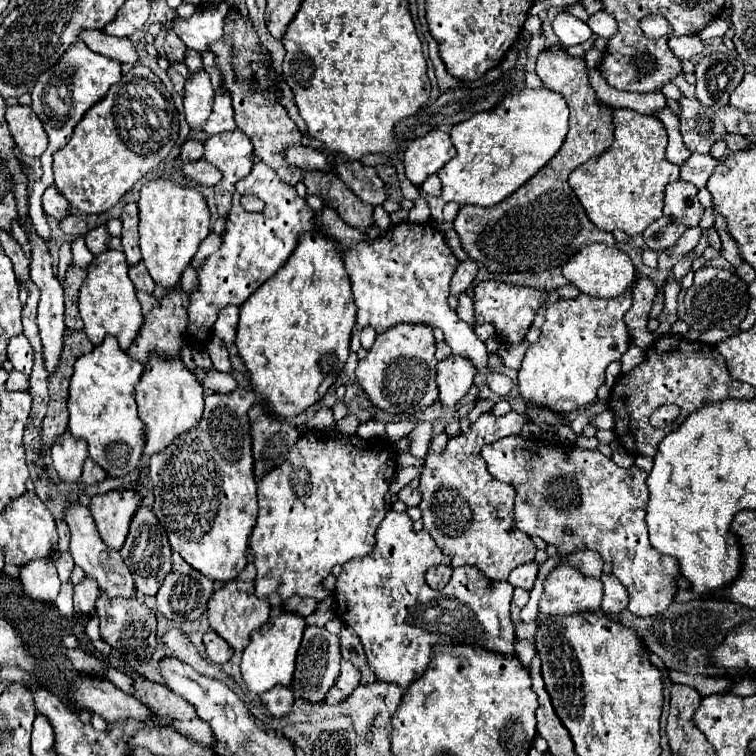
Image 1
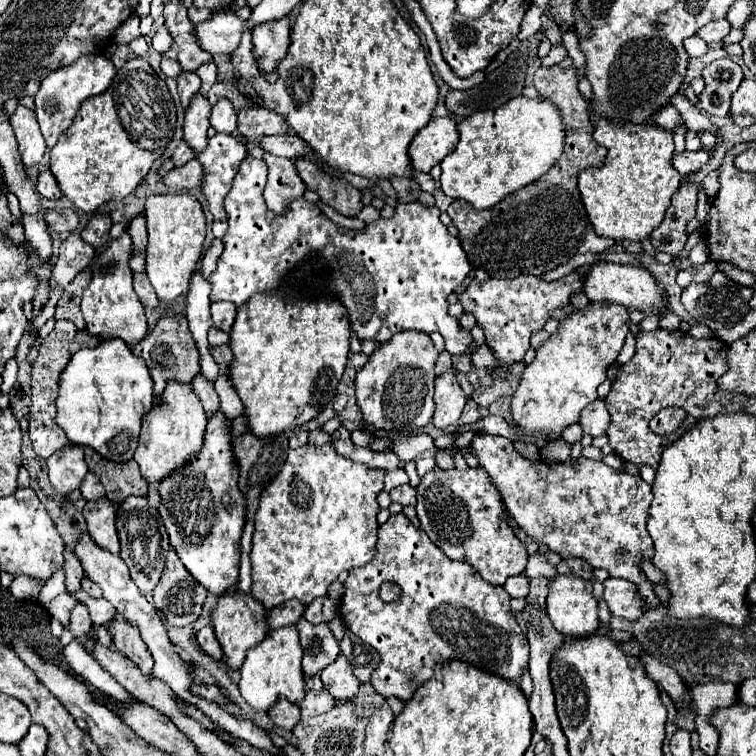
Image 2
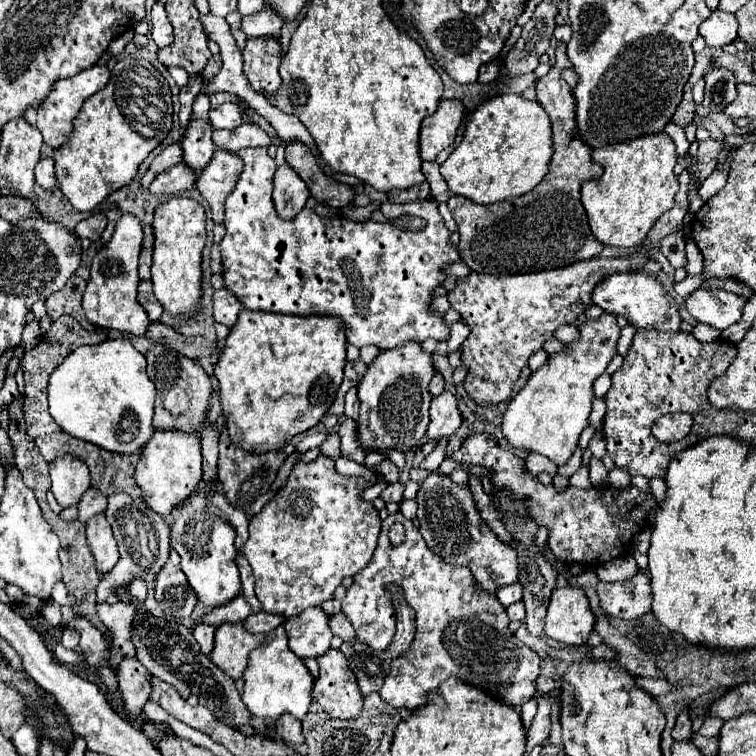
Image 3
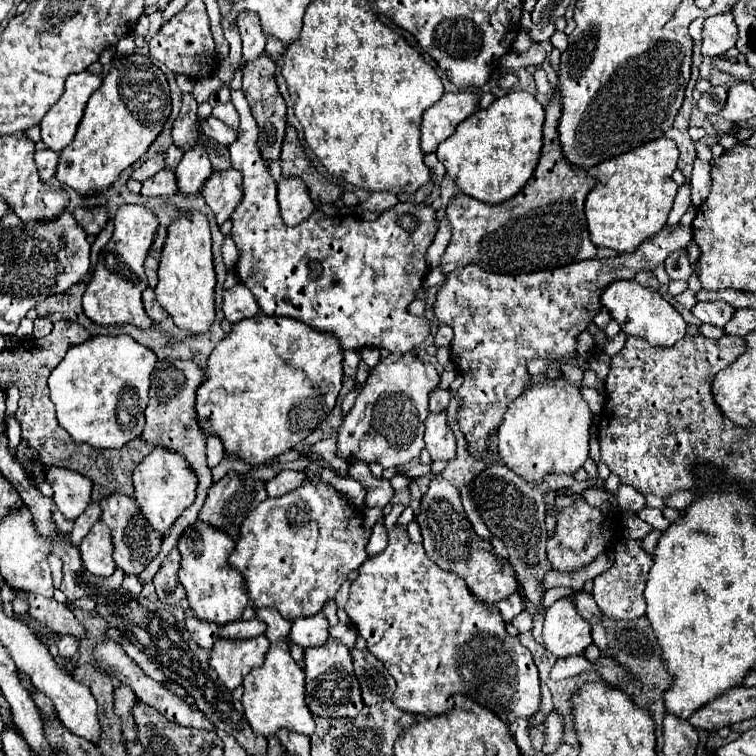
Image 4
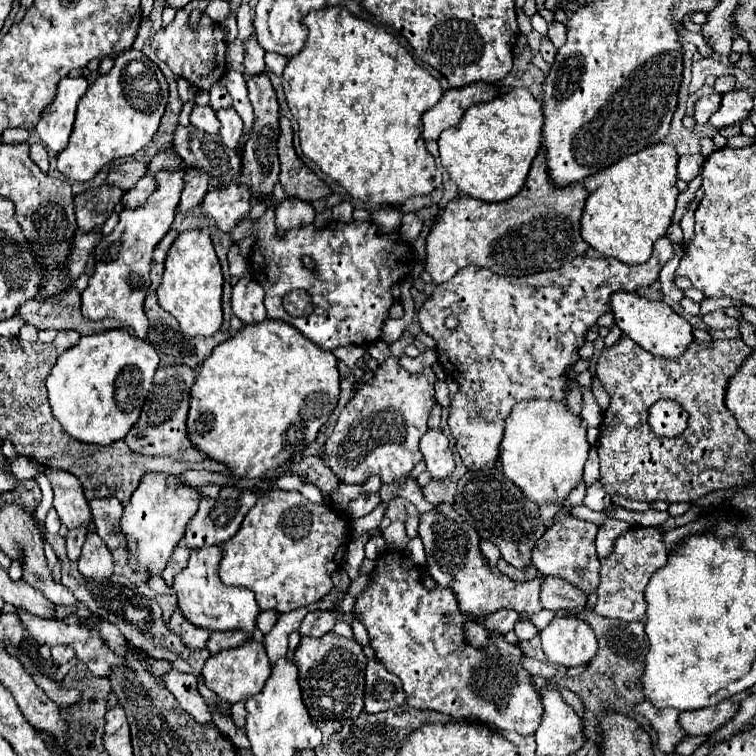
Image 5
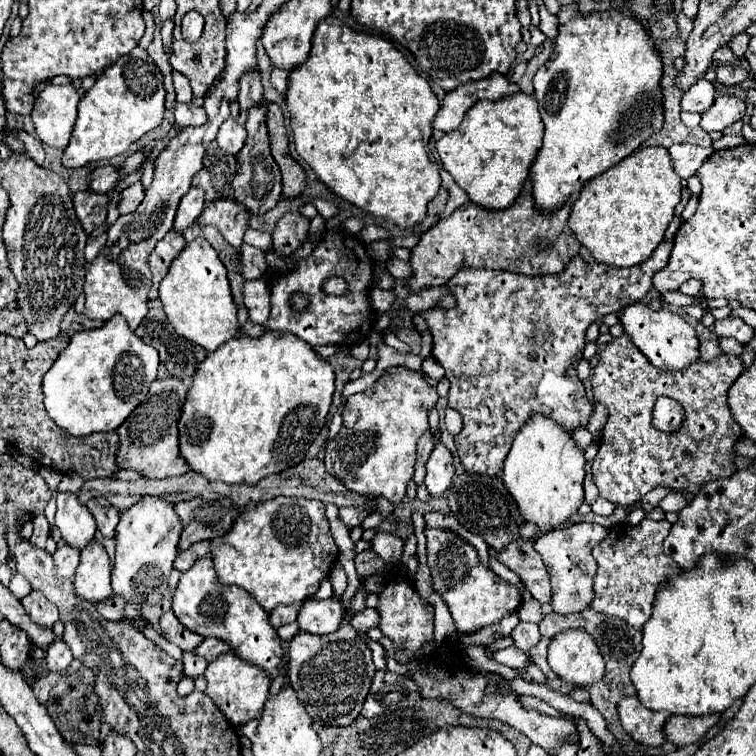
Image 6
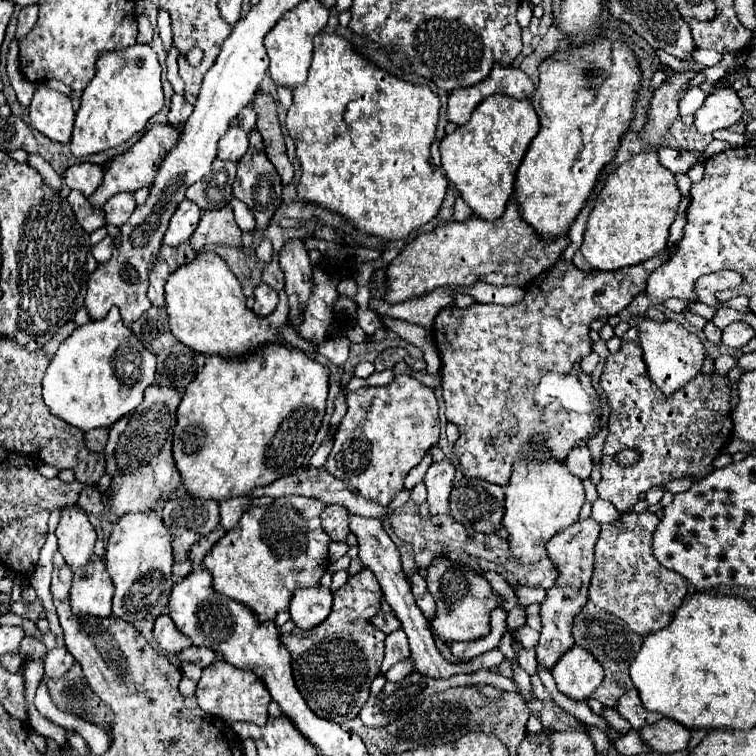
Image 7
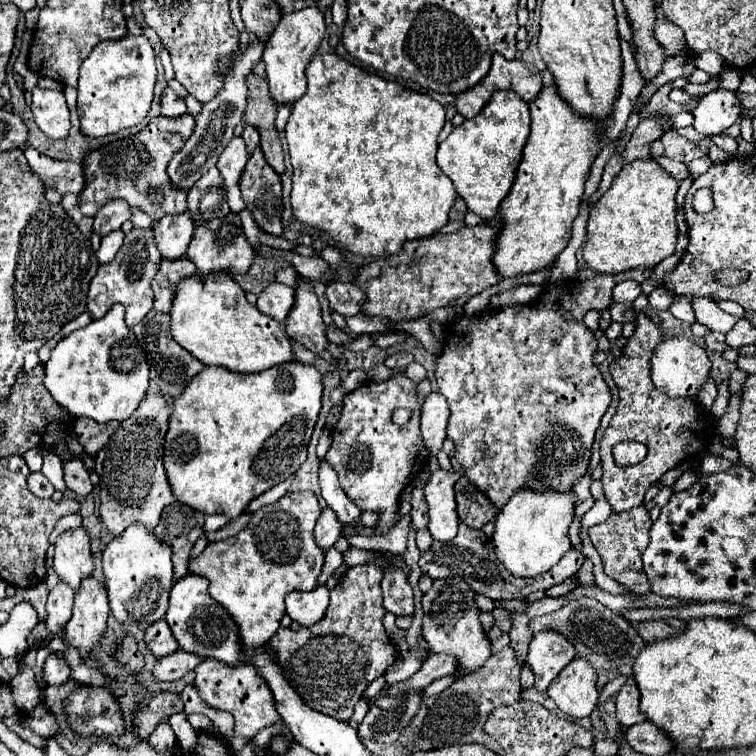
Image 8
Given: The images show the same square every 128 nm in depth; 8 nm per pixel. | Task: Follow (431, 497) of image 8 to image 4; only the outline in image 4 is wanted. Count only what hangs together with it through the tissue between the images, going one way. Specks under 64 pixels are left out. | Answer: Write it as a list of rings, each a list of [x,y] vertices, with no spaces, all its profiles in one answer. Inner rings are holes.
[[[446,412],[428,414],[428,418],[424,420],[424,426],[426,426],[424,442],[432,460],[450,462],[454,458],[456,440],[452,436],[452,430],[446,424]]]

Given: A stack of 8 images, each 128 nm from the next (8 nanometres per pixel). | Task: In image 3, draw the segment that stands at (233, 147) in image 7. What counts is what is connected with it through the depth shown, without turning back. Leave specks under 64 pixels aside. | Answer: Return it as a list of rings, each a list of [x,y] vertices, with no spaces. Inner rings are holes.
[[[226,102],[226,104],[210,110],[210,124],[214,128],[232,130],[232,128],[238,128],[242,122],[244,122],[242,120],[242,110],[234,102]]]

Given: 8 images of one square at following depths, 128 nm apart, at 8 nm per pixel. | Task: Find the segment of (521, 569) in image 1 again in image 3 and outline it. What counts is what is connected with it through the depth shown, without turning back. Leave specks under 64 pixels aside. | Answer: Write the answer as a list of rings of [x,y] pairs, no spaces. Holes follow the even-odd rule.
[[[518,582],[514,586],[504,586],[502,590],[496,592],[496,596],[498,596],[500,604],[504,608],[508,608],[508,606],[512,606],[512,604],[516,604],[516,602],[522,600],[522,586]]]

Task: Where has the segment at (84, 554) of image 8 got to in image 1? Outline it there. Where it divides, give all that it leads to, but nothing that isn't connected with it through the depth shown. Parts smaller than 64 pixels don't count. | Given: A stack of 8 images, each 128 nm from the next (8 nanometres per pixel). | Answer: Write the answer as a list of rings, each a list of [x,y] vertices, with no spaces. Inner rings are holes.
[[[64,432],[62,438],[52,446],[52,462],[62,482],[78,482],[82,474],[82,464],[88,458],[86,442]]]

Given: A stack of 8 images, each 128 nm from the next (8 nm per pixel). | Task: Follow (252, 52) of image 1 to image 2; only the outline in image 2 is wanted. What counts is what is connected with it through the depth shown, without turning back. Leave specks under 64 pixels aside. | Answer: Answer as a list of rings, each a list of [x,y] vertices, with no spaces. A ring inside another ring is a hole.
[[[252,106],[238,114],[238,132],[246,138],[258,138],[264,134],[288,134],[288,124],[282,116],[262,106]],[[266,154],[264,160],[268,164],[268,184],[264,188],[264,200],[272,212],[282,214],[286,212],[286,206],[294,202],[294,198],[304,196],[306,186],[296,174],[294,162],[272,154]]]

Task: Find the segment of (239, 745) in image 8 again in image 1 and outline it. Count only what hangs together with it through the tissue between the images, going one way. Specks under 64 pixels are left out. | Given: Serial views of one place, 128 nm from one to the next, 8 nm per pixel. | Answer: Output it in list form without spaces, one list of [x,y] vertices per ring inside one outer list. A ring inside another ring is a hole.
[[[236,578],[222,584],[208,600],[210,628],[216,634],[220,634],[220,638],[224,638],[234,648],[234,652],[242,652],[250,642],[250,634],[254,630],[260,630],[260,626],[264,626],[268,618],[270,618],[270,604],[254,596],[254,582],[248,582],[248,580],[244,582]]]

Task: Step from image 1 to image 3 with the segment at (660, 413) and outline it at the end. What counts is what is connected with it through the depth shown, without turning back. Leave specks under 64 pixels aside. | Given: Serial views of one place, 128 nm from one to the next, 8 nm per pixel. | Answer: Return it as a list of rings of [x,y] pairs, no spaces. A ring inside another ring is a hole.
[[[674,412],[674,414],[662,416],[662,418],[658,418],[654,422],[652,434],[660,442],[676,442],[676,440],[682,440],[690,432],[690,426],[692,426],[690,414],[686,414],[686,412]]]

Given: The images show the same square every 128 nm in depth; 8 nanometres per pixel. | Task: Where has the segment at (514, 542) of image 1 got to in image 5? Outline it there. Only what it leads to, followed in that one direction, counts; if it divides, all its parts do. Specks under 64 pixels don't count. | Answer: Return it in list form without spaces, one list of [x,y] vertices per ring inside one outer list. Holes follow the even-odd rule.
[[[438,504],[434,510],[422,514],[418,534],[424,542],[428,572],[442,588],[450,588],[456,594],[460,614],[478,620],[502,608],[516,610],[518,614],[534,614],[542,610],[538,600],[540,578],[534,578],[530,582],[514,582],[512,578],[498,576],[494,570],[490,570],[486,558],[478,548],[478,532],[472,526],[462,524],[460,516],[450,504]]]

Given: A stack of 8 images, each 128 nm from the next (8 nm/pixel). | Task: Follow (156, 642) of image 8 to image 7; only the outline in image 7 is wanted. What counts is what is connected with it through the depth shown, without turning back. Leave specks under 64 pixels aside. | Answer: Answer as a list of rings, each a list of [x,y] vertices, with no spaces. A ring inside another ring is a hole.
[[[162,614],[156,618],[154,622],[154,630],[152,630],[156,642],[160,644],[160,648],[168,654],[178,654],[180,650],[192,646],[192,642],[188,638],[184,638],[184,634],[180,634],[172,622],[172,618],[168,614]]]

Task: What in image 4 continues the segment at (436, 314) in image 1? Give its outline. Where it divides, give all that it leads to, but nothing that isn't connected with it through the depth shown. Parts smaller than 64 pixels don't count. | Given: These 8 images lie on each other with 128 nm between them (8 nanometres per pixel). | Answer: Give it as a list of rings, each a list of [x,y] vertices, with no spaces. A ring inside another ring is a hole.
[[[232,90],[232,104],[240,114],[238,138],[230,144],[232,168],[240,170],[244,176],[244,200],[232,214],[232,240],[240,248],[240,260],[236,264],[236,274],[256,296],[260,310],[268,316],[288,316],[304,322],[306,326],[332,334],[340,340],[342,350],[362,348],[362,346],[382,346],[390,352],[410,352],[418,348],[430,332],[430,324],[424,318],[408,314],[408,304],[414,300],[416,290],[420,288],[426,274],[426,248],[430,246],[436,234],[436,216],[432,206],[424,204],[398,204],[396,208],[380,214],[378,220],[368,222],[360,216],[336,216],[330,218],[320,210],[314,210],[310,218],[290,228],[282,222],[278,210],[277,184],[268,172],[266,160],[260,156],[256,146],[258,126],[250,112],[250,104],[242,90]],[[410,214],[416,218],[416,228],[410,232],[400,226],[398,218]],[[308,262],[320,262],[322,274],[318,278],[310,276]]]

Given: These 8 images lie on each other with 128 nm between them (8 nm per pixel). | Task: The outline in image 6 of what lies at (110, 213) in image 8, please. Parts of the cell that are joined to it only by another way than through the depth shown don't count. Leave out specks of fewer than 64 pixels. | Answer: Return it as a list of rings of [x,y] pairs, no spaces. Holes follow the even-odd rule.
[[[136,182],[136,184],[128,186],[128,188],[124,188],[122,194],[120,194],[120,202],[118,202],[118,212],[120,212],[120,216],[132,214],[132,212],[140,206],[142,198],[144,198],[142,182]]]

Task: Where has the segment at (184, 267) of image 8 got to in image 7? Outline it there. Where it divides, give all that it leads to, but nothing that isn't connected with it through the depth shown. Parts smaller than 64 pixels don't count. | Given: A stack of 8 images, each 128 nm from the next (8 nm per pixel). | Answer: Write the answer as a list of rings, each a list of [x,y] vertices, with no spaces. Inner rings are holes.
[[[162,244],[162,250],[158,254],[158,260],[150,272],[150,288],[148,288],[148,298],[154,306],[164,306],[166,304],[166,294],[164,294],[164,284],[166,278],[178,268],[184,266],[186,262],[192,262],[196,258],[194,250],[190,244],[180,244],[178,248],[170,248]]]

